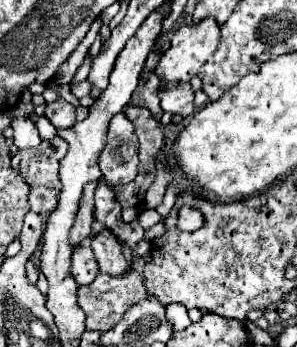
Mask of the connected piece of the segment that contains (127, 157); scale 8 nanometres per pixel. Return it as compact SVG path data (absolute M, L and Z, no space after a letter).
M116 114L110 120L108 144L100 156L100 170L110 188L118 188L136 178L138 168L138 138L126 114Z

